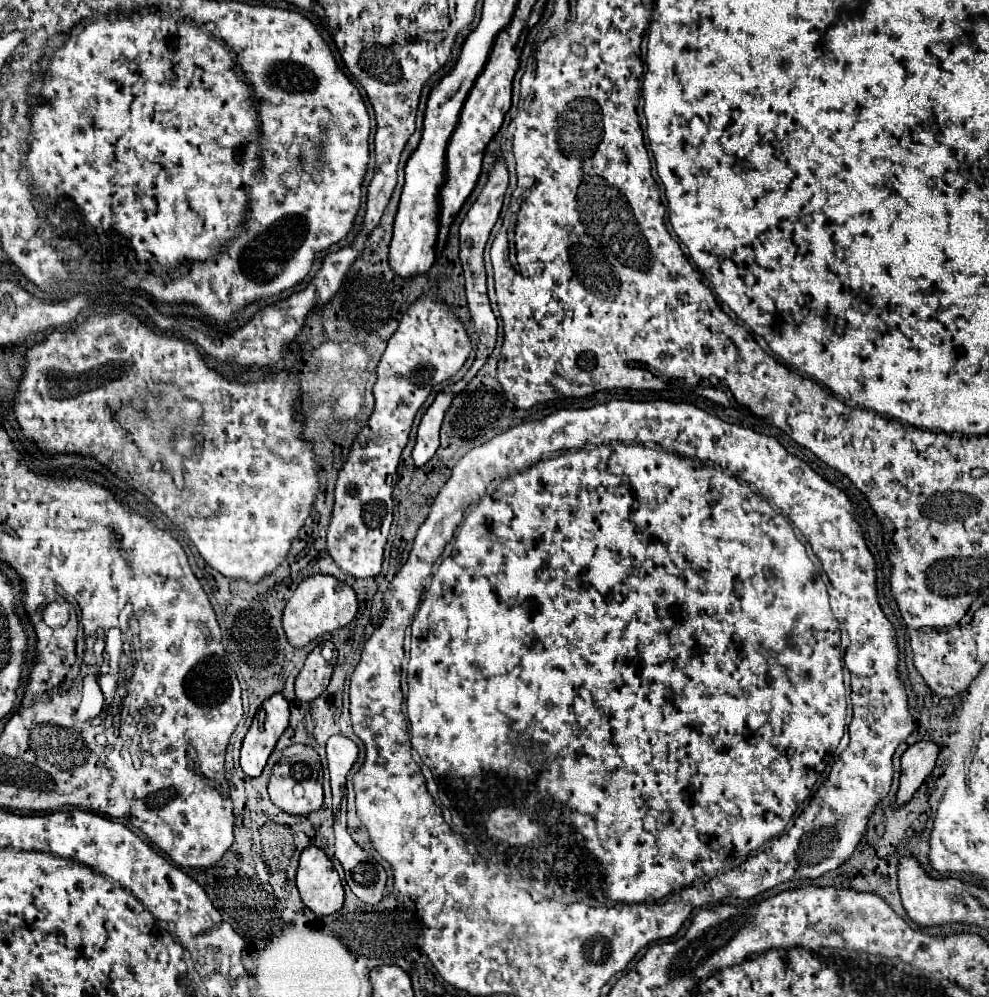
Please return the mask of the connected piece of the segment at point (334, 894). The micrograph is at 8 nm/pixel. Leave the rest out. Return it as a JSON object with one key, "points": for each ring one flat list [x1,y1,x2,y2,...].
{"points":[[315,845,305,847,297,869,297,889,303,903,319,917,333,915,343,907,343,885,331,859]]}

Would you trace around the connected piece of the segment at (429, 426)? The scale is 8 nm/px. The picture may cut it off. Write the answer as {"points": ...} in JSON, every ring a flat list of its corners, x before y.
{"points":[[453,391,437,393,433,405,423,415,421,425,419,425,419,433,417,433,417,443,413,449,413,461,417,467,425,465,435,455,435,451,439,447,439,429,441,429,445,411,449,409,449,403,453,401,453,397,455,397]]}

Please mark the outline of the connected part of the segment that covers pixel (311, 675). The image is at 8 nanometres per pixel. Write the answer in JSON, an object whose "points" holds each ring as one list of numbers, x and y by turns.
{"points":[[315,649,313,653,309,653,305,667,301,669,301,673,295,679,295,695,299,701,313,701,317,699,329,685,333,673,333,663,325,661,319,653,319,649]]}

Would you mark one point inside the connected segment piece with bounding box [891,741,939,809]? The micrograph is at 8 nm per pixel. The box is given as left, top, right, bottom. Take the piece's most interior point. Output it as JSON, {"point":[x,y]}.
{"point":[918,761]}

